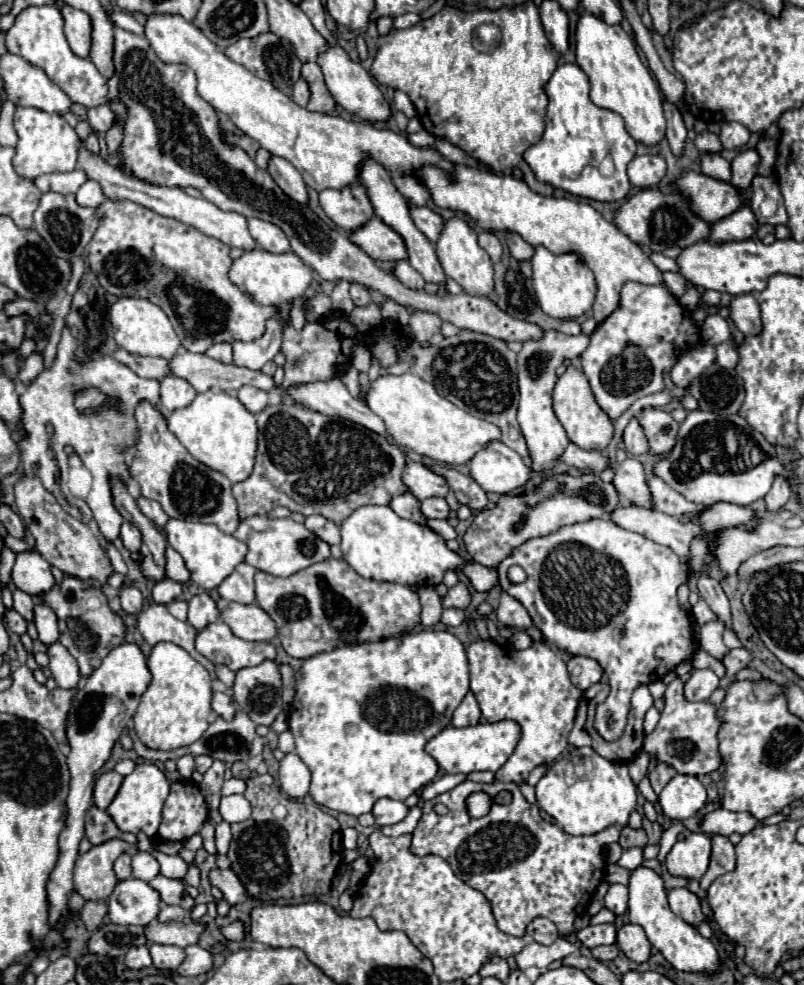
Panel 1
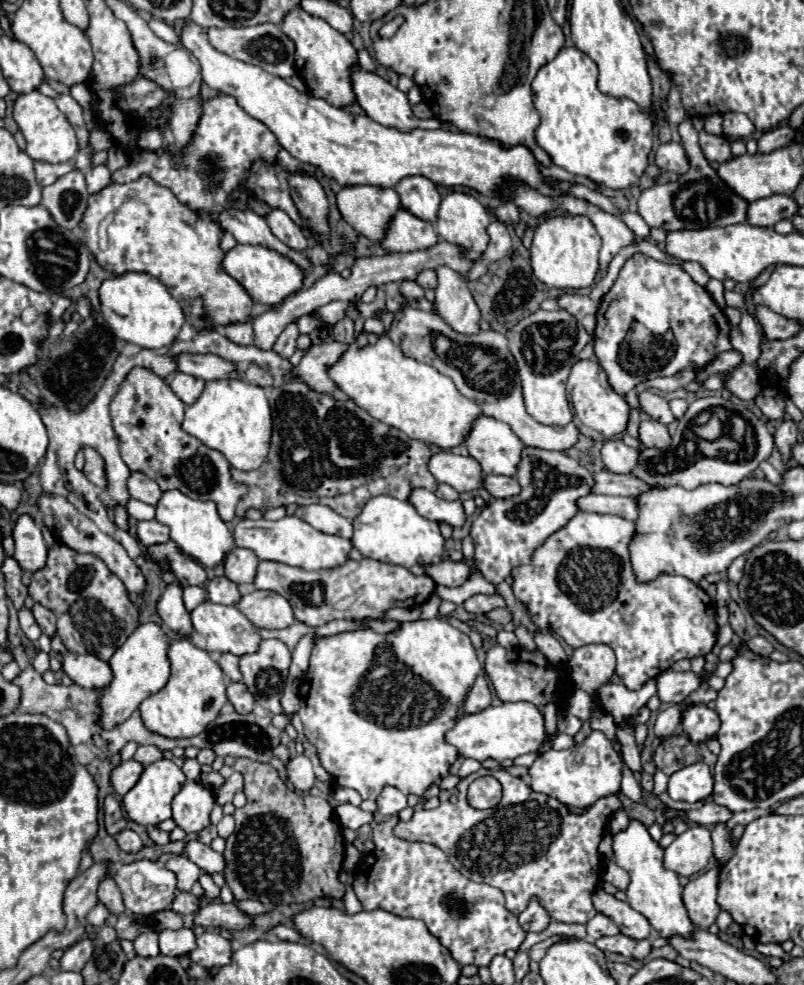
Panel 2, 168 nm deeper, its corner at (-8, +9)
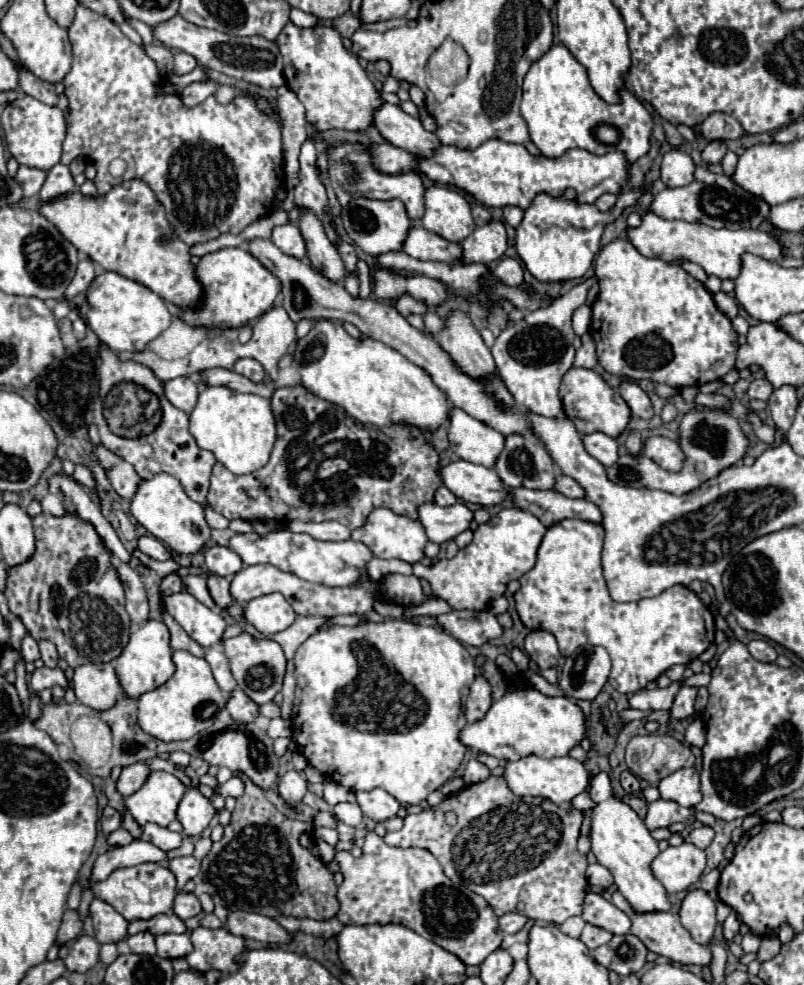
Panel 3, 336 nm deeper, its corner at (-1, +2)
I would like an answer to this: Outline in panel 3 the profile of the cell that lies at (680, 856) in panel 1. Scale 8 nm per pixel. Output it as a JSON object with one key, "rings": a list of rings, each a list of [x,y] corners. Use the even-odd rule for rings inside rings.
{"rings":[[[689,842],[669,846],[651,864],[655,878],[669,894],[687,890],[695,884],[705,870],[705,852]]]}

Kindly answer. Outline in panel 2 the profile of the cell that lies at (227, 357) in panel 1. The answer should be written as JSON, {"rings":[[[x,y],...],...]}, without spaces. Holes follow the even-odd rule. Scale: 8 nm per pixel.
{"rings":[[[252,321],[248,323],[230,323],[224,327],[224,335],[232,341],[236,341],[238,345],[250,345],[254,341],[254,329],[252,329]]]}

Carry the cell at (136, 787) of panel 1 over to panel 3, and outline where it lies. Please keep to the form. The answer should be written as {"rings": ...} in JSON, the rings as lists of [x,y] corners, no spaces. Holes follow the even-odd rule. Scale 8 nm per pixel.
{"rings":[[[151,772],[147,782],[125,798],[125,808],[139,826],[145,826],[147,822],[167,826],[175,820],[175,810],[183,794],[185,786],[177,776],[169,772]]]}

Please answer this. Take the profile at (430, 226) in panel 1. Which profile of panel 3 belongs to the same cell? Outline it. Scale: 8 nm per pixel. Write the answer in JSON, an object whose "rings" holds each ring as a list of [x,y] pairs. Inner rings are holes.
{"rings":[[[341,144],[337,148],[329,148],[329,174],[335,188],[335,194],[341,202],[341,206],[347,206],[351,198],[375,198],[375,200],[391,200],[397,198],[405,204],[407,216],[411,220],[421,220],[425,214],[425,186],[419,174],[397,174],[397,176],[385,176],[377,172],[371,164],[371,158],[367,150],[361,144]]]}

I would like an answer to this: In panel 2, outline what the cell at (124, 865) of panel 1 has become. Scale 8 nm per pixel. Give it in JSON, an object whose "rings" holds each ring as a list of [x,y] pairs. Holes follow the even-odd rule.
{"rings":[[[132,829],[120,831],[120,833],[116,835],[116,843],[118,843],[124,851],[132,851],[132,853],[136,853],[136,851],[142,849],[142,841],[140,841],[138,833],[132,831]]]}

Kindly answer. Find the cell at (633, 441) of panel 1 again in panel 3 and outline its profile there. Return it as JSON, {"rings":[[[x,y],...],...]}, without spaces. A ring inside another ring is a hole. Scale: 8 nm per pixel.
{"rings":[[[649,436],[643,444],[643,454],[649,456],[651,460],[655,460],[659,466],[677,472],[681,468],[681,460],[683,460],[683,452],[679,448],[677,442],[663,438],[663,436]]]}

